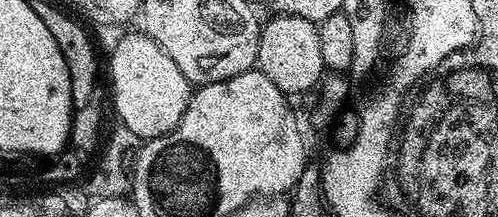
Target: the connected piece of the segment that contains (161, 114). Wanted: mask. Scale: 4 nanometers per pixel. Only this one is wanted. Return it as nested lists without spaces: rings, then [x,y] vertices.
[[[148,35],[122,36],[112,51],[112,60],[106,63],[106,71],[112,74],[112,103],[120,118],[117,120],[130,133],[138,133],[142,141],[147,141],[170,133],[180,124],[190,94],[188,78]]]

